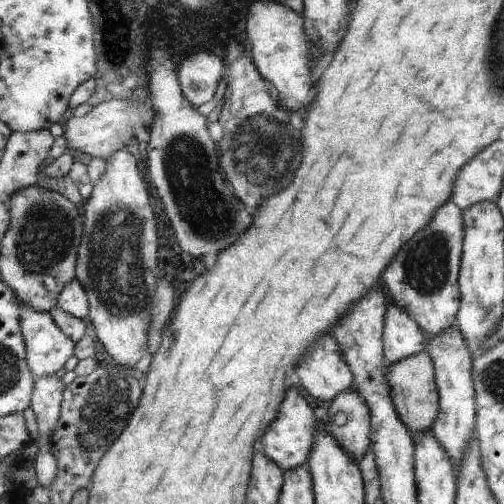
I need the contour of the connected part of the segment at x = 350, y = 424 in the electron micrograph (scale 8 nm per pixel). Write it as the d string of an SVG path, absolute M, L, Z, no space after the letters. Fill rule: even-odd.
M354 387L338 394L330 404L332 417L327 431L358 463L371 448L370 410Z

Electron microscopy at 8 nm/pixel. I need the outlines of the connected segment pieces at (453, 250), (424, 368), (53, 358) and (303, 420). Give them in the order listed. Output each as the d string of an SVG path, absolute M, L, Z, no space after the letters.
M454 202L442 203L434 210L434 216L426 228L416 234L394 256L390 266L386 266L382 280L388 284L388 294L392 300L406 310L420 326L427 338L444 334L455 324L459 308L459 268L463 245L463 210Z
M426 351L402 358L400 362L387 365L386 378L390 386L390 398L398 418L413 432L431 430L434 418L438 416L438 389L435 383L434 364Z
M21 299L20 302L22 305L22 330L29 346L29 362L33 367L34 374L37 375L37 378L46 378L46 376L63 373L68 360L76 355L77 343L70 338L70 335L62 332L62 327L56 324L51 312L36 310L28 304L24 304Z
M296 390L286 392L286 398L280 408L282 410L280 410L278 418L274 420L274 424L270 424L270 430L266 430L266 436L260 438L260 442L264 446L263 454L271 458L283 471L286 471L306 465L314 444L318 421L314 418L312 407Z

